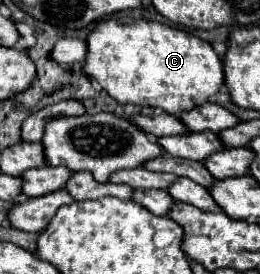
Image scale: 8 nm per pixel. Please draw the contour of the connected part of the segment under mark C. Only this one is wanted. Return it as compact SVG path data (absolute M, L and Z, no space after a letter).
M108 18L94 26L94 30L86 38L86 46L88 46L88 54L82 72L88 78L96 80L116 102L122 104L130 102L138 106L152 106L172 116L178 116L182 110L192 110L194 106L208 102L208 96L216 94L218 88L224 84L222 60L206 40L200 40L184 30L160 22Z

